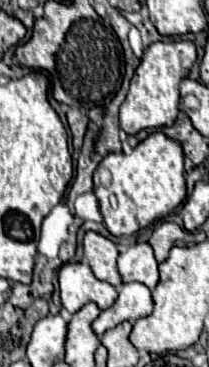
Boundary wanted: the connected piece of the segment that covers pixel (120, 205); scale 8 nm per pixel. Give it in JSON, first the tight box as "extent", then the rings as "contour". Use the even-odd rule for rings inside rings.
{"extent":[94,133,186,237],"contour":[[[152,133],[142,143],[138,143],[130,155],[108,153],[94,171],[94,195],[100,203],[100,213],[104,217],[106,229],[116,237],[130,237],[138,229],[148,227],[156,219],[170,213],[186,197],[186,175],[184,175],[184,153],[180,143],[168,139],[164,133]]]}

